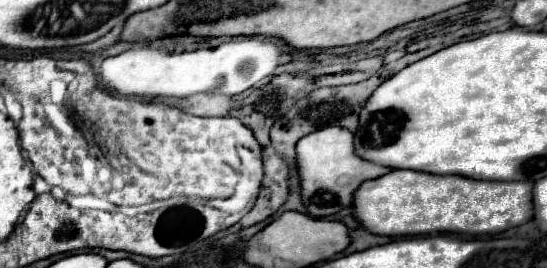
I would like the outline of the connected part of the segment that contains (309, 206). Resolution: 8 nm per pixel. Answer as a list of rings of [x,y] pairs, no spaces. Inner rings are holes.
[[[326,127],[302,137],[296,145],[296,167],[300,175],[302,203],[308,215],[314,219],[324,219],[328,215],[334,215],[350,207],[354,199],[354,191],[362,181],[382,177],[390,171],[386,167],[378,167],[356,157],[352,145],[352,133],[344,127]],[[340,177],[346,177],[348,181],[340,185]]]

